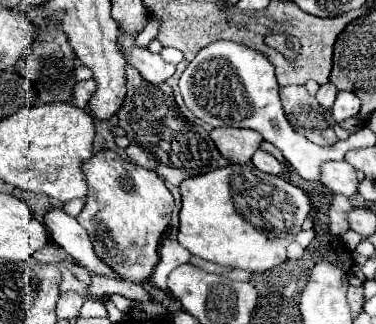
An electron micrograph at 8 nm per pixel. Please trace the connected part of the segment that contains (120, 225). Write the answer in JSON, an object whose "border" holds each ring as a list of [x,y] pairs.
{"border":[[[103,150],[103,152],[95,154],[83,166],[83,172],[85,172],[85,178],[87,178],[89,192],[87,192],[85,208],[81,210],[77,220],[87,230],[89,238],[93,242],[95,254],[107,266],[111,266],[111,270],[115,270],[123,280],[135,282],[135,284],[147,282],[155,264],[157,264],[157,260],[159,260],[157,250],[159,250],[159,244],[161,244],[161,236],[171,222],[173,196],[171,196],[169,188],[165,186],[165,182],[155,172],[145,170],[131,160],[123,160],[117,152],[109,152],[109,150]]]}

